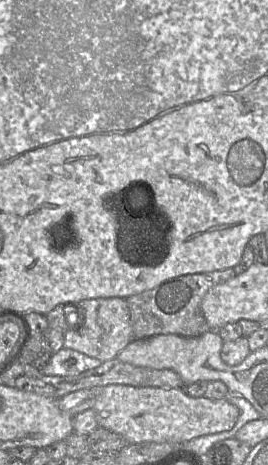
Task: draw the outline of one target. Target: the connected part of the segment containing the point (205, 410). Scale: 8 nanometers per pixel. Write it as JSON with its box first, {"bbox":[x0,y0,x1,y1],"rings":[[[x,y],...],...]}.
{"bbox":[93,385,240,444],"rings":[[[107,385],[98,388],[93,409],[98,426],[122,436],[129,444],[142,442],[178,444],[199,436],[232,429],[240,411],[226,398],[191,397],[183,388]]]}

